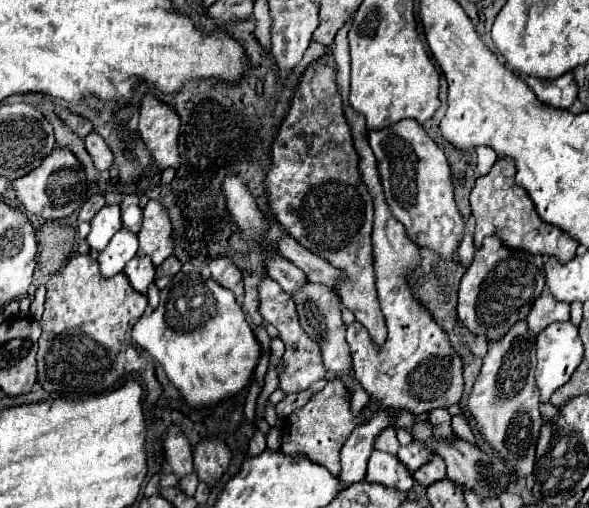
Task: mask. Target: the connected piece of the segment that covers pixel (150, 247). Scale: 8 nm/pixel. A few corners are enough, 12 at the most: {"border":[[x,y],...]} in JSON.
{"border":[[158,201],[144,207],[138,255],[160,265],[174,253],[172,223]]}

